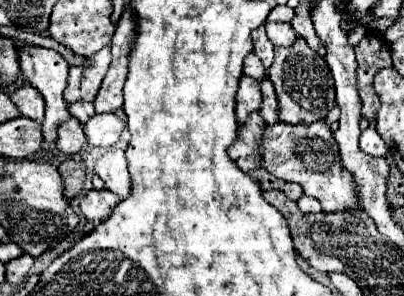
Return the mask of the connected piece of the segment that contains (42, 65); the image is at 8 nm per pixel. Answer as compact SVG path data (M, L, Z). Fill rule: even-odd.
M23 44L21 52L19 52L19 64L21 64L21 72L27 80L27 84L31 84L33 88L37 88L45 100L45 120L43 120L43 140L45 144L55 144L55 134L59 124L63 124L67 118L71 118L69 110L67 110L67 102L63 100L63 90L67 86L67 72L69 72L69 64L65 62L65 58L55 52L55 50L47 50L41 46L31 46L31 44Z

